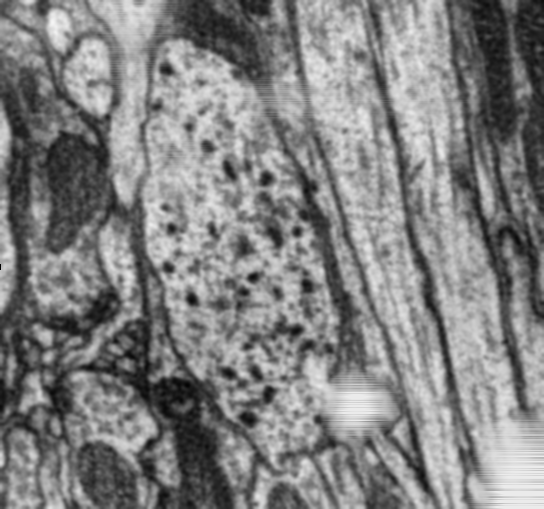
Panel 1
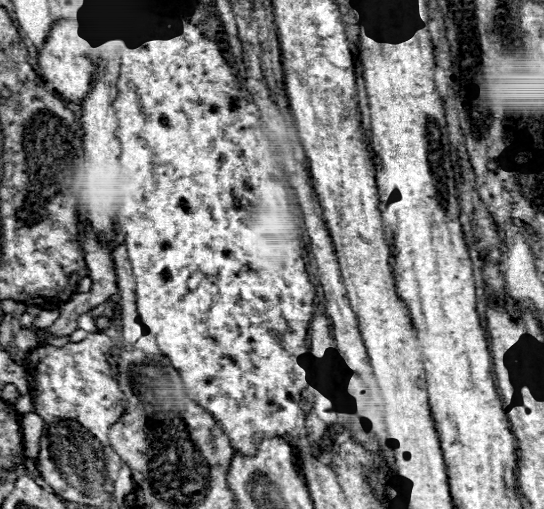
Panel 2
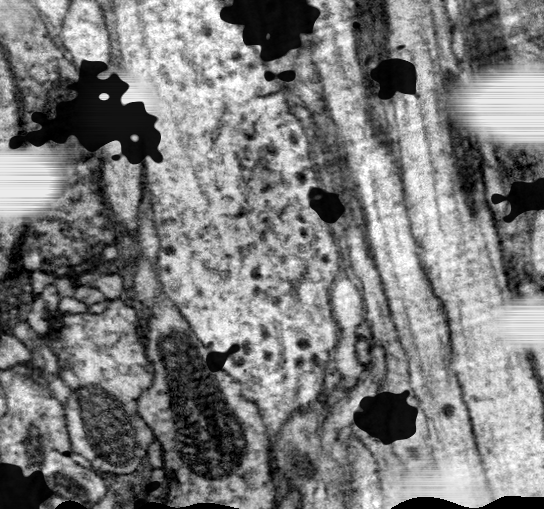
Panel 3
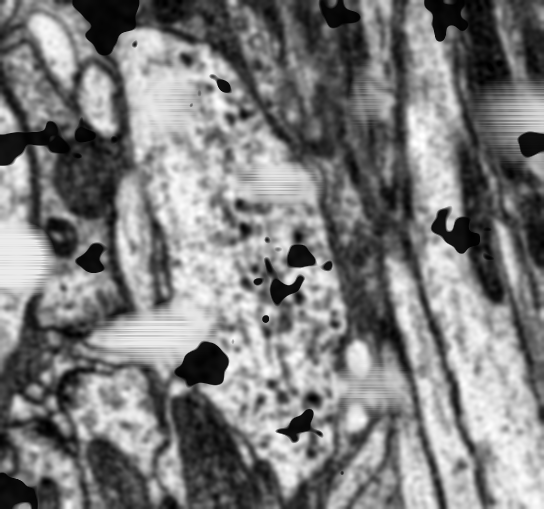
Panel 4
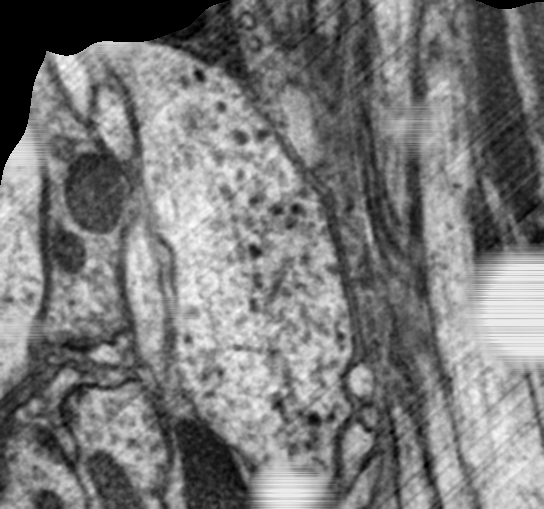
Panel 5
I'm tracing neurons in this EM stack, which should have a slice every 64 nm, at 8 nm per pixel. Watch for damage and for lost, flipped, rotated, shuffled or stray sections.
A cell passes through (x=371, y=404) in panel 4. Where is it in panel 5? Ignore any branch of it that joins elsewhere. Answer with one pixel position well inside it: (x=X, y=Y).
(x=369, y=415)

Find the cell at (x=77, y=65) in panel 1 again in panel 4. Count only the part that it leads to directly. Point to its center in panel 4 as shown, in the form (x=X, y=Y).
(x=97, y=98)

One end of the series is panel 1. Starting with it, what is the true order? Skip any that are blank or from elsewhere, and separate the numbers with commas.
1, 2, 3, 4, 5

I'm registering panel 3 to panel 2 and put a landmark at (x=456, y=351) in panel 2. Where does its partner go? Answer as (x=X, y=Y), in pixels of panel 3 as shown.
(x=484, y=305)

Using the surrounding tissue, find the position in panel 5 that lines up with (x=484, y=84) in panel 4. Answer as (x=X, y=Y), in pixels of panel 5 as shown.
(x=497, y=111)

